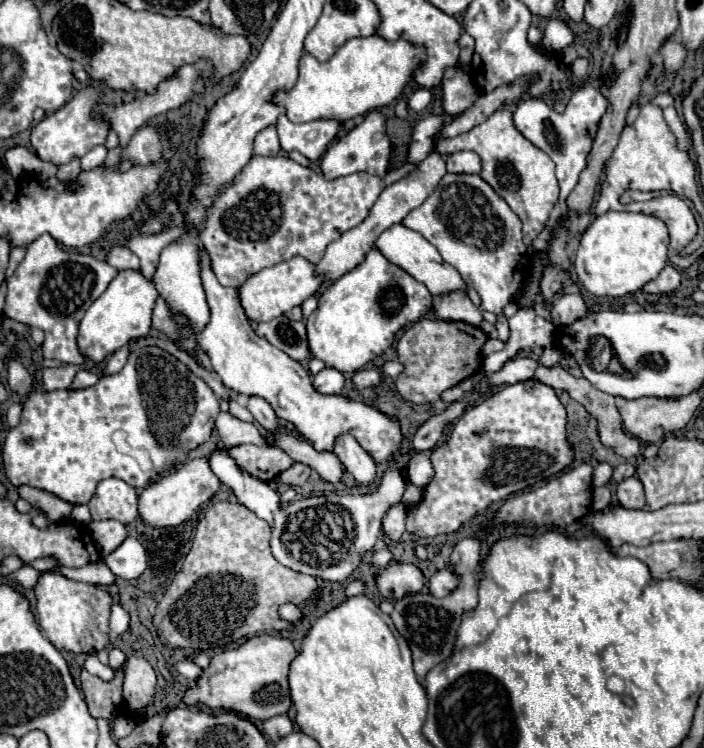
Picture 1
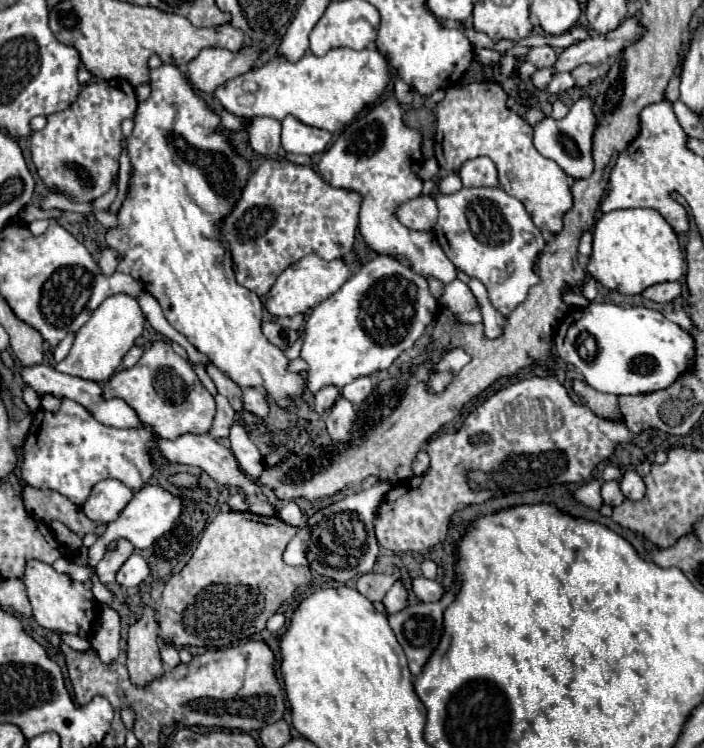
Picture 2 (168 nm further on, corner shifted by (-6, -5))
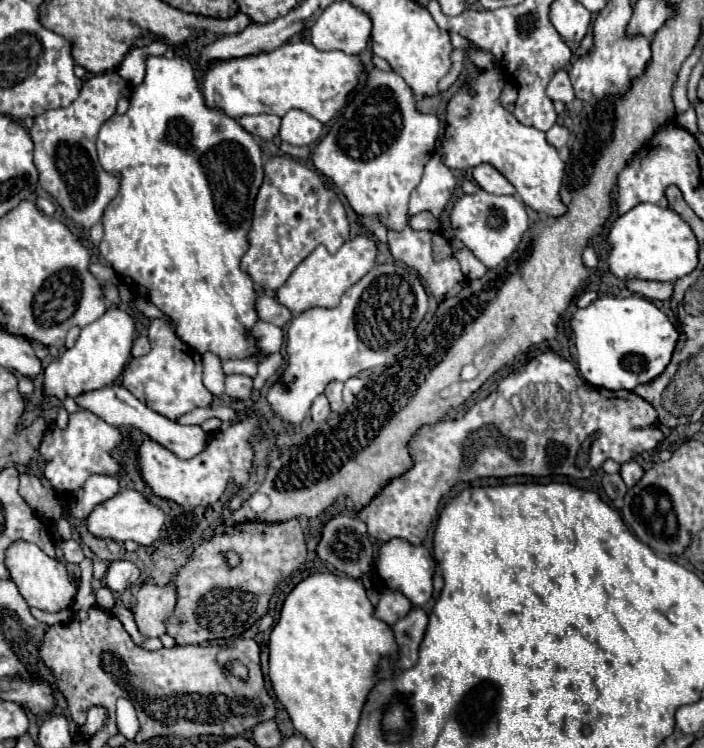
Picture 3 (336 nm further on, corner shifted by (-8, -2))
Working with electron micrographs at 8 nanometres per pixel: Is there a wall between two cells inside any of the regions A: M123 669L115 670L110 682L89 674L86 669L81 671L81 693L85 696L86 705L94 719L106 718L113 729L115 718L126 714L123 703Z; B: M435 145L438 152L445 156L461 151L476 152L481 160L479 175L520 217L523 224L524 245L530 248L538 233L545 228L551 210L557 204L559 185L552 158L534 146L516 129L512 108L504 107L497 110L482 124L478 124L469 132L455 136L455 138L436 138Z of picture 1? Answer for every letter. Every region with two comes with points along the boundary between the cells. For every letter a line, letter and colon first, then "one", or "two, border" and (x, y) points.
A: one
B: one

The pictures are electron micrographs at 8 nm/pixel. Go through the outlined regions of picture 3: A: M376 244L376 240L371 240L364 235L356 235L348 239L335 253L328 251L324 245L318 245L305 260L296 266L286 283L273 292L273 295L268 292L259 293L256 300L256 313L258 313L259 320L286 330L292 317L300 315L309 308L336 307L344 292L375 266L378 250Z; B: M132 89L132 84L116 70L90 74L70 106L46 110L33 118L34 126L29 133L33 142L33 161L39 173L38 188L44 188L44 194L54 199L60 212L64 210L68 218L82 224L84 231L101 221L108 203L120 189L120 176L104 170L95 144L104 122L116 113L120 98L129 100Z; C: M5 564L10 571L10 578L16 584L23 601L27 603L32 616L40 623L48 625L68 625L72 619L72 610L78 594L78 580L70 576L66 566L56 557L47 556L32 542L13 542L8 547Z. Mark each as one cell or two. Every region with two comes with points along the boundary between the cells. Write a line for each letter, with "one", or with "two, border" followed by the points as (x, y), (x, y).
A: two, border (272, 295), (282, 304), (294, 315)
B: one
C: two, border (29, 607), (33, 606), (49, 612), (70, 609)

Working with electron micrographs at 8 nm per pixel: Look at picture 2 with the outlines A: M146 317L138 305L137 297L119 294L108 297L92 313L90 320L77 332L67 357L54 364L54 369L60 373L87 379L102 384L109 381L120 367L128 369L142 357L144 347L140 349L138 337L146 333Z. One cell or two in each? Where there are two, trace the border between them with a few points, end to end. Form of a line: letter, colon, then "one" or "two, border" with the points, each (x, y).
A: two, border (137, 343), (122, 357), (122, 366)

